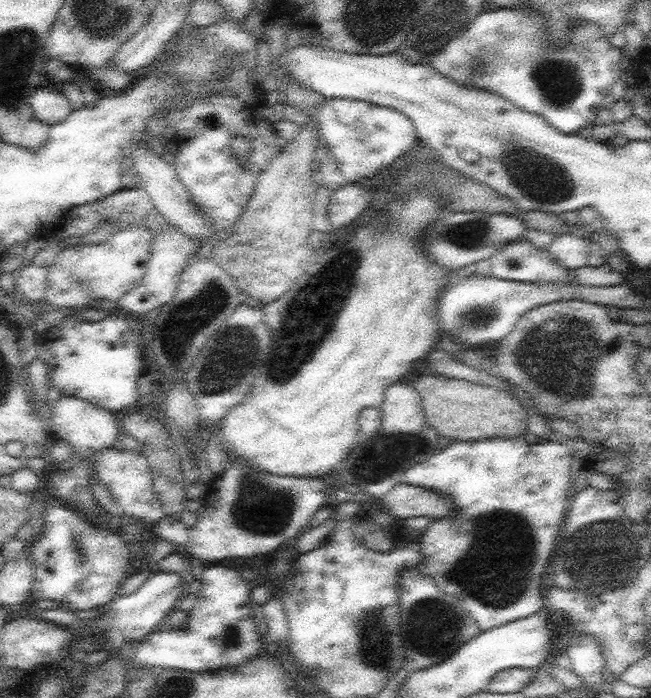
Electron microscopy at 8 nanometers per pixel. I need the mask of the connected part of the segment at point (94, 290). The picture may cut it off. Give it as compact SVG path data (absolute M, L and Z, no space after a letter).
M134 224L100 244L76 244L61 250L49 267L44 304L58 309L91 307L96 300L120 300L144 278L153 242L152 228Z

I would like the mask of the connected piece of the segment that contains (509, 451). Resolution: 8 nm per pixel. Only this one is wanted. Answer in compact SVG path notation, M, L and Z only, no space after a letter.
M524 437L458 441L448 444L448 448L430 456L425 462L417 462L405 472L405 482L409 485L426 486L446 493L455 502L452 514L444 520L434 520L425 529L419 540L425 554L424 560L416 569L420 574L432 578L444 593L458 598L482 632L528 618L543 609L544 596L540 580L571 507L566 494L570 483L574 481L571 460L575 454L577 450L574 446L554 441L529 445Z

